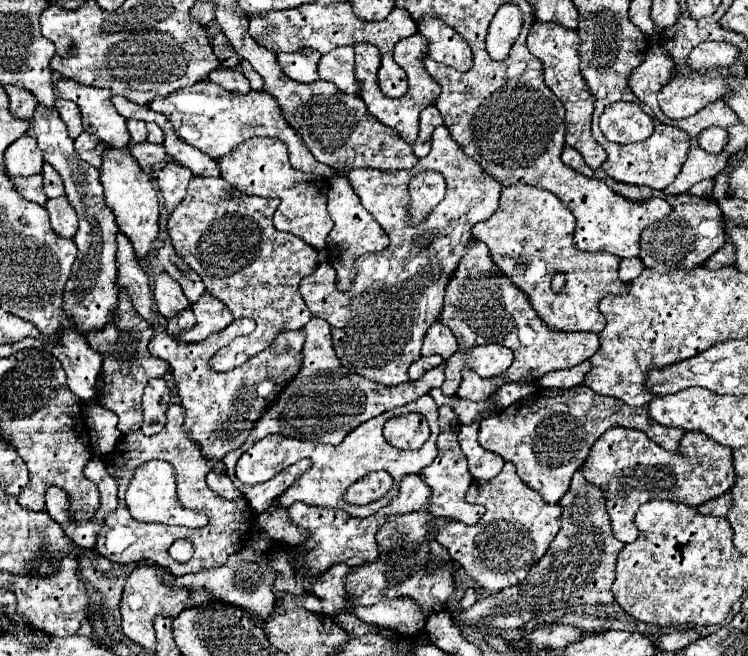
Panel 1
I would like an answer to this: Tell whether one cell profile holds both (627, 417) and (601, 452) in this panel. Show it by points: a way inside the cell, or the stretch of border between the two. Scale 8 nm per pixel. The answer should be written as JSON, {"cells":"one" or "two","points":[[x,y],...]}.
{"cells":"two","points":[[580,470],[583,462],[588,460],[593,444],[607,430],[615,426],[640,430],[649,436],[653,442],[665,448],[665,450],[671,451]]}

